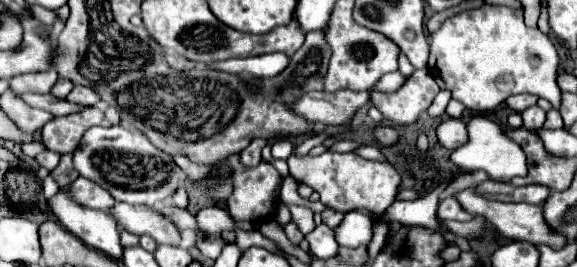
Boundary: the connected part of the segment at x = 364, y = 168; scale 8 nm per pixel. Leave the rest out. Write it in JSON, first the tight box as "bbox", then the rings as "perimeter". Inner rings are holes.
{"bbox":[290,152,400,214],"perimeter":[[[324,152],[320,156],[294,156],[290,160],[290,174],[300,182],[308,184],[320,194],[320,202],[336,212],[367,210],[373,214],[383,213],[396,198],[400,186],[400,174],[388,162],[366,160],[356,152]]]}

